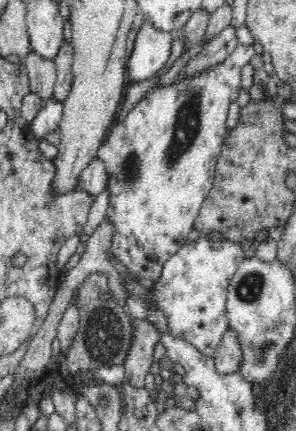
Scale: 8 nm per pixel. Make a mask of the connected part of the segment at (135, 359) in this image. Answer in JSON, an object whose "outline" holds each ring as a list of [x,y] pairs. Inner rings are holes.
{"outline":[[[131,318],[130,321],[132,321],[133,340],[129,354],[122,364],[126,369],[124,382],[136,389],[150,387],[150,368],[153,365],[155,346],[161,342],[160,331],[154,323],[150,323],[146,319]]]}

